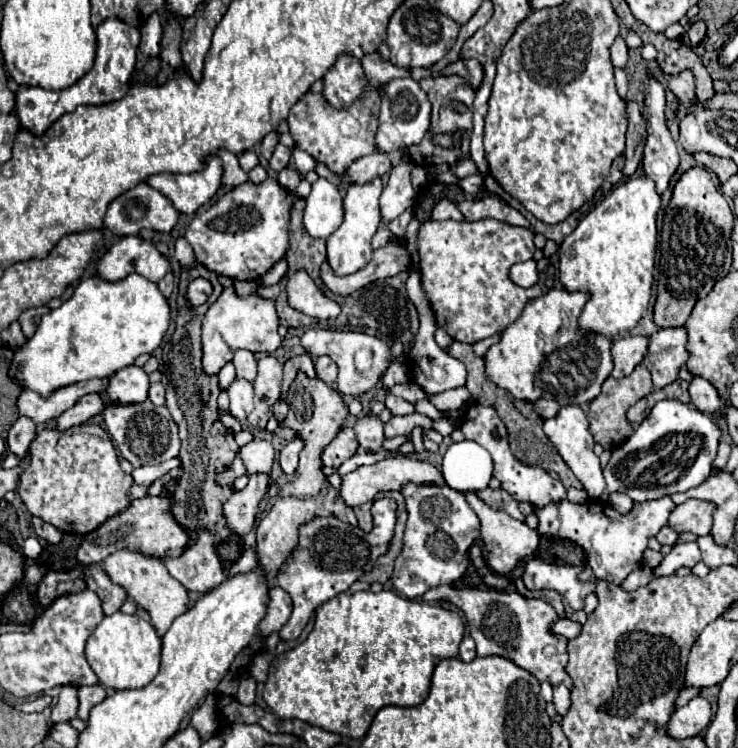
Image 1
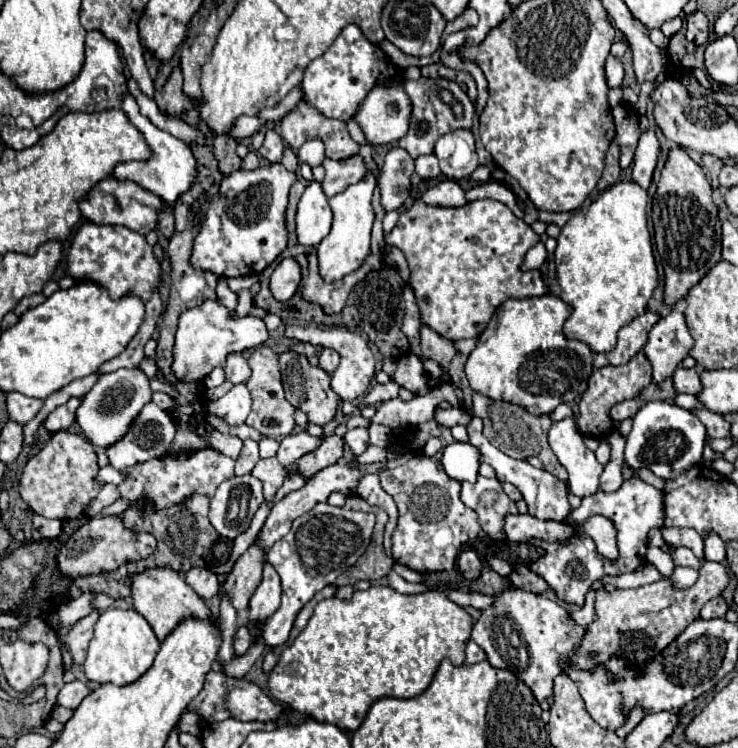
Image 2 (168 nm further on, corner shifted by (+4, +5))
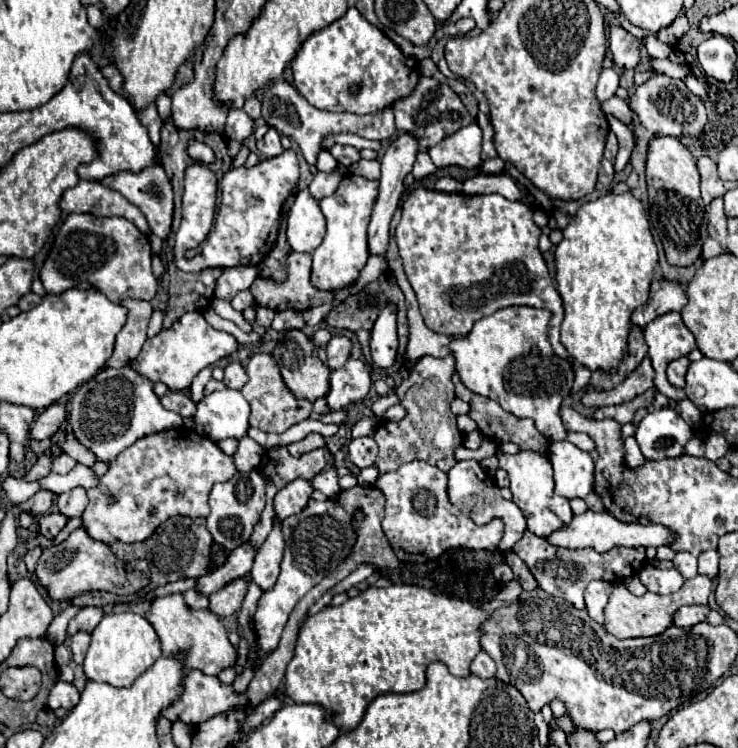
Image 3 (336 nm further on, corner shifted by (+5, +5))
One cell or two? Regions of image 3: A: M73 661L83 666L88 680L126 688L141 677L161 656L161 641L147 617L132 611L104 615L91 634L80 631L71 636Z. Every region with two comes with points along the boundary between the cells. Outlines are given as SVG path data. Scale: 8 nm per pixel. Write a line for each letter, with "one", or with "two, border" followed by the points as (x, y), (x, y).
A: two, border (91, 634), (87, 650), (83, 665)

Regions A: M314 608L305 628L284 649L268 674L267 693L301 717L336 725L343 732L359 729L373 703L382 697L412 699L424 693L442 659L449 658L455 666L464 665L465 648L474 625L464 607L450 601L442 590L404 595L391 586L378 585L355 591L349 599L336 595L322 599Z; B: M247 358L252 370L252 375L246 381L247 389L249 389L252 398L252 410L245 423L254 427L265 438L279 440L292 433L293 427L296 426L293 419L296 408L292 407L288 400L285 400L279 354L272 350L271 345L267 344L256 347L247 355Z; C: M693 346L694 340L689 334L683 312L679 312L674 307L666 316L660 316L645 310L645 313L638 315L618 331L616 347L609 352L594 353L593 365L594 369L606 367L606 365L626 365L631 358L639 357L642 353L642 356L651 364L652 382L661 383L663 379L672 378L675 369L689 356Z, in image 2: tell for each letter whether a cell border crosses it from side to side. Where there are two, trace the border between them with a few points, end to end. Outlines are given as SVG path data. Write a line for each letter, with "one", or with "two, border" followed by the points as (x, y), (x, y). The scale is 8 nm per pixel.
A: one
B: one
C: two, border (660, 316), (648, 331), (647, 340), (641, 350), (642, 352)

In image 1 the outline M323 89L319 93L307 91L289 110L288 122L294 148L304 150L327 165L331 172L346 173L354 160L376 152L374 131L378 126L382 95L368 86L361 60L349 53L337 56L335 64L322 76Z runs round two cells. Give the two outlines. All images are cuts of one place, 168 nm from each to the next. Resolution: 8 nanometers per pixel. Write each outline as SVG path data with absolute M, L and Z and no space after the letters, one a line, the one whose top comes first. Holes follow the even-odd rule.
M349 53L339 54L322 79L325 103L337 110L349 108L368 85L361 60Z
M365 85L361 96L346 110L337 110L325 103L322 92L307 91L289 110L288 122L290 136L293 137L294 148L304 150L317 160L327 165L331 172L346 173L347 167L354 160L376 152L374 131L378 126L379 105L382 95L378 89Z

